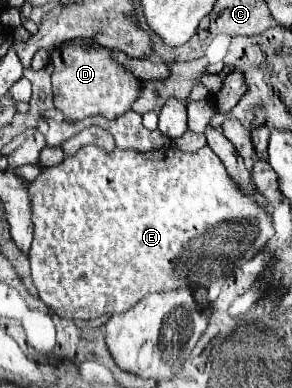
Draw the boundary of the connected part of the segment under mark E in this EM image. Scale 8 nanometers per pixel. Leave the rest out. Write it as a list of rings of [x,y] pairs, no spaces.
[[[87,145],[75,153],[75,157],[65,157],[59,165],[41,169],[41,175],[29,185],[29,201],[31,201],[31,221],[35,225],[35,237],[29,251],[31,261],[31,277],[37,287],[39,299],[53,309],[63,319],[95,319],[101,315],[121,315],[129,307],[137,305],[143,297],[151,293],[167,293],[177,289],[193,289],[193,287],[209,287],[213,279],[219,279],[227,273],[231,267],[241,267],[245,261],[249,261],[253,255],[257,255],[267,241],[275,235],[275,229],[271,225],[271,217],[263,211],[261,203],[257,199],[247,197],[243,191],[235,187],[235,183],[229,179],[221,159],[211,151],[209,145],[205,145],[197,153],[185,153],[177,147],[167,147],[147,153],[135,153],[135,151],[121,151],[115,149],[111,155],[105,153],[99,147]]]

